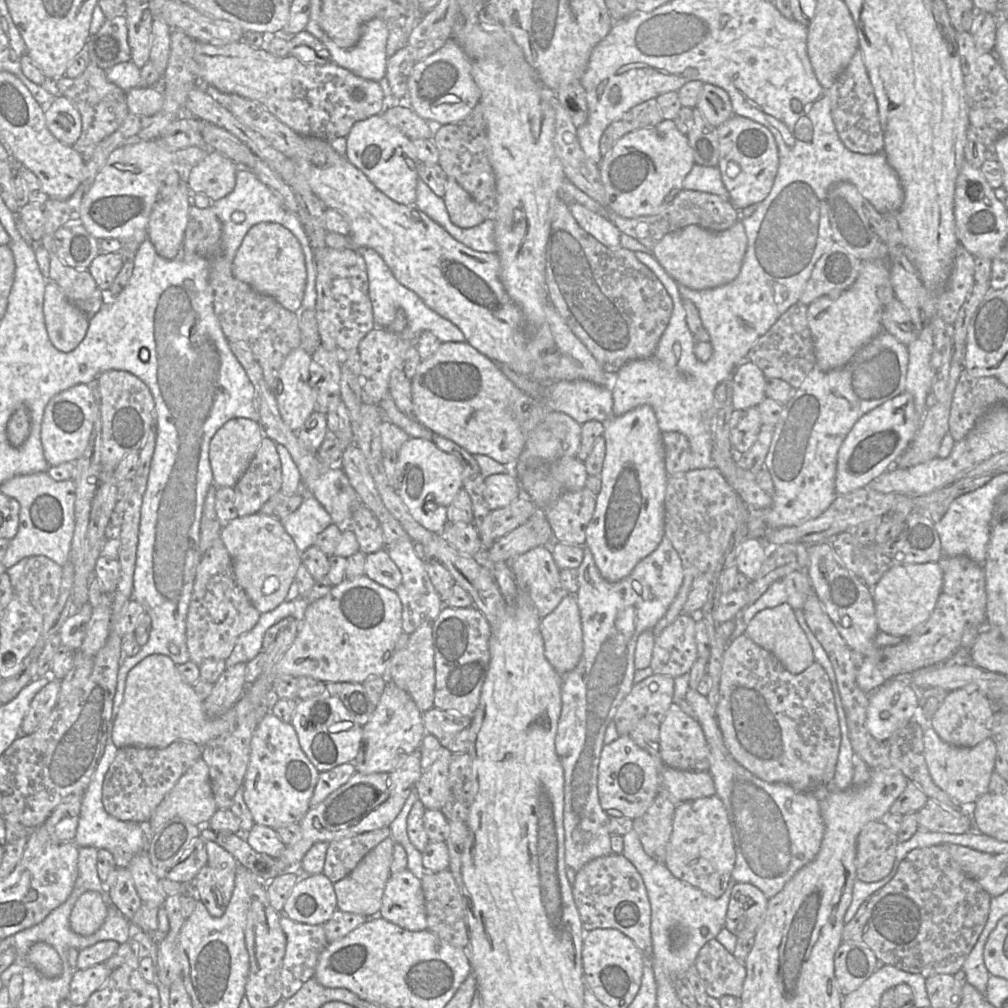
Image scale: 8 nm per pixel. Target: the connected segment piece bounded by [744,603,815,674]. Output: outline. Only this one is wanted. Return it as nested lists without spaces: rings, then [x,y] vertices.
[[[788,603],[758,612],[746,625],[744,633],[757,645],[772,653],[792,674],[799,674],[815,662],[813,649]]]

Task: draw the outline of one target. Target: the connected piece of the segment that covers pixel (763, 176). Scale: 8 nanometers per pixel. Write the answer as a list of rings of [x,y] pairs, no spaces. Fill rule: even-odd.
[[[734,114],[717,128],[717,132],[718,168],[721,172],[722,182],[729,193],[730,202],[737,210],[752,204],[759,204],[770,193],[778,171],[779,156],[774,136],[765,126]],[[731,161],[737,163],[741,168],[735,178],[729,177],[727,174],[727,165]]]

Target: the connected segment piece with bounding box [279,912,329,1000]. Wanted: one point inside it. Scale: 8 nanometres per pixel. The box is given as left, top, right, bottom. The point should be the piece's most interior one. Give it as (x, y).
(305, 943)

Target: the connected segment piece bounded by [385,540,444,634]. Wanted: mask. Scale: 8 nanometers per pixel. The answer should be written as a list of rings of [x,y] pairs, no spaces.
[[[401,540],[392,548],[385,548],[398,566],[402,580],[395,592],[402,603],[402,628],[407,634],[413,633],[423,623],[432,623],[444,607],[444,601],[435,590],[427,572],[427,562],[421,558],[412,540]]]

